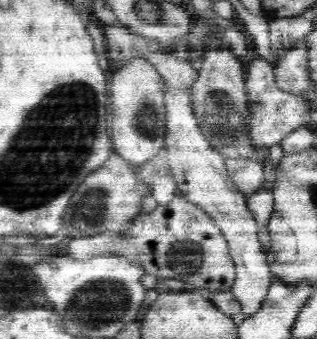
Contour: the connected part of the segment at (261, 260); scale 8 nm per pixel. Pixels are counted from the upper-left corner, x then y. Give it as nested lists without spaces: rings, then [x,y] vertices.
[[[100,24],[107,40],[106,57],[109,59],[111,70],[121,63],[127,62],[133,56],[146,58],[147,62],[154,65],[154,69],[161,75],[164,82],[165,136],[163,157],[166,159],[172,172],[173,180],[189,202],[204,207],[209,215],[216,221],[220,231],[229,240],[229,251],[233,263],[236,264],[236,278],[231,294],[238,300],[241,309],[247,317],[252,317],[264,308],[264,302],[271,288],[272,268],[269,267],[268,254],[263,251],[257,236],[259,223],[247,208],[244,194],[235,186],[229,177],[225,166],[226,157],[219,154],[205,139],[199,128],[193,99],[191,99],[191,86],[197,80],[198,71],[194,63],[177,58],[174,52],[169,52],[155,39],[147,39],[129,29],[119,25]]]

